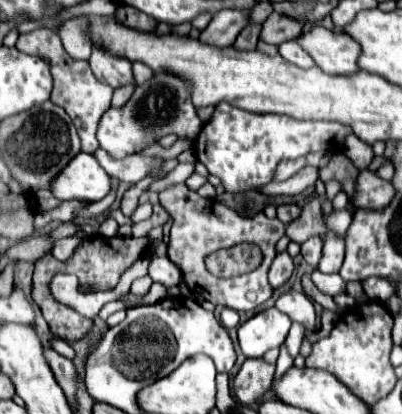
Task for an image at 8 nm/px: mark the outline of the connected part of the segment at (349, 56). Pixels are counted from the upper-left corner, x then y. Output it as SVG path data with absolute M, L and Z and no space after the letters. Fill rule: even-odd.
M313 25L307 33L295 37L295 41L313 57L313 61L331 75L355 73L361 47L347 35Z

